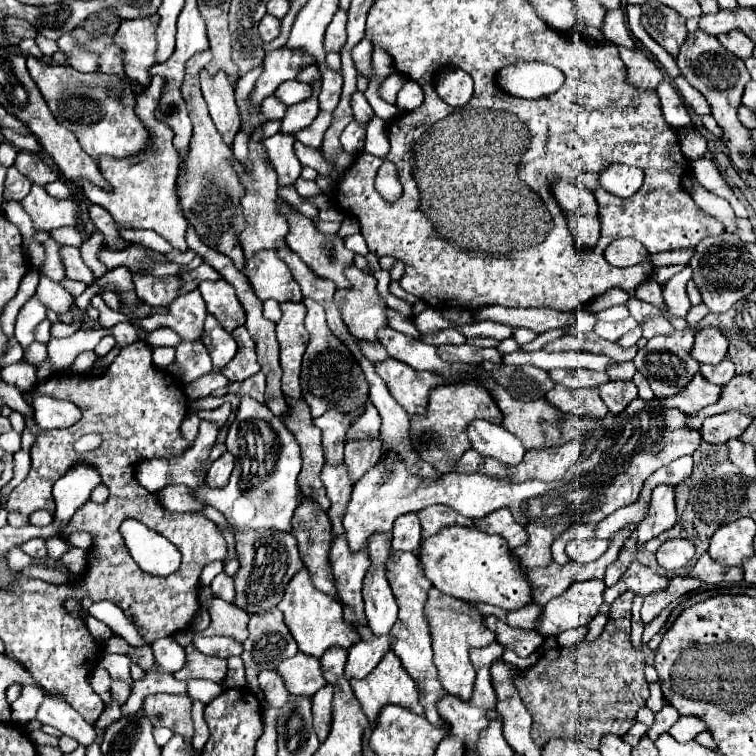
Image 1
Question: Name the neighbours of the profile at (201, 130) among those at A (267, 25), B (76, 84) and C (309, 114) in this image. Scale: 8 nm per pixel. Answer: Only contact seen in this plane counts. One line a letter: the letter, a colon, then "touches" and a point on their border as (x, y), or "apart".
A: apart
B: apart
C: apart

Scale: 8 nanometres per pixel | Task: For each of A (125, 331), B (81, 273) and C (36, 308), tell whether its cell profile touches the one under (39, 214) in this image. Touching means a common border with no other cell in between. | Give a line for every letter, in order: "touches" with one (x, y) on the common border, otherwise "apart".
A: apart
B: apart
C: apart

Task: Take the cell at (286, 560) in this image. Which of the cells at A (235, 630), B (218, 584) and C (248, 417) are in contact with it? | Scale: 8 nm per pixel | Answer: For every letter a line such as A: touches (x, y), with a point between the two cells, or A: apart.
A: touches (241, 608)
B: touches (234, 589)
C: touches (245, 529)

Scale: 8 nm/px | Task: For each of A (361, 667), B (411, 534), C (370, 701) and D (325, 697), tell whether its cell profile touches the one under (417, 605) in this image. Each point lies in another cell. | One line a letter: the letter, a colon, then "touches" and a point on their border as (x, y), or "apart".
A: touches (393, 639)
B: touches (405, 550)
C: touches (411, 678)
D: apart

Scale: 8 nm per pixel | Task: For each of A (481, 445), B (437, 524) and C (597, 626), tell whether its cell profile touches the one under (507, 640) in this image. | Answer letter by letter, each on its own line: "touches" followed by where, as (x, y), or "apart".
A: apart
B: apart
C: apart

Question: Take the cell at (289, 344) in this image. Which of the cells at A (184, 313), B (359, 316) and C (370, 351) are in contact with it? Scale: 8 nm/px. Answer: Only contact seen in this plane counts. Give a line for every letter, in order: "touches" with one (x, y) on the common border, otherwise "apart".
A: apart
B: apart
C: apart

